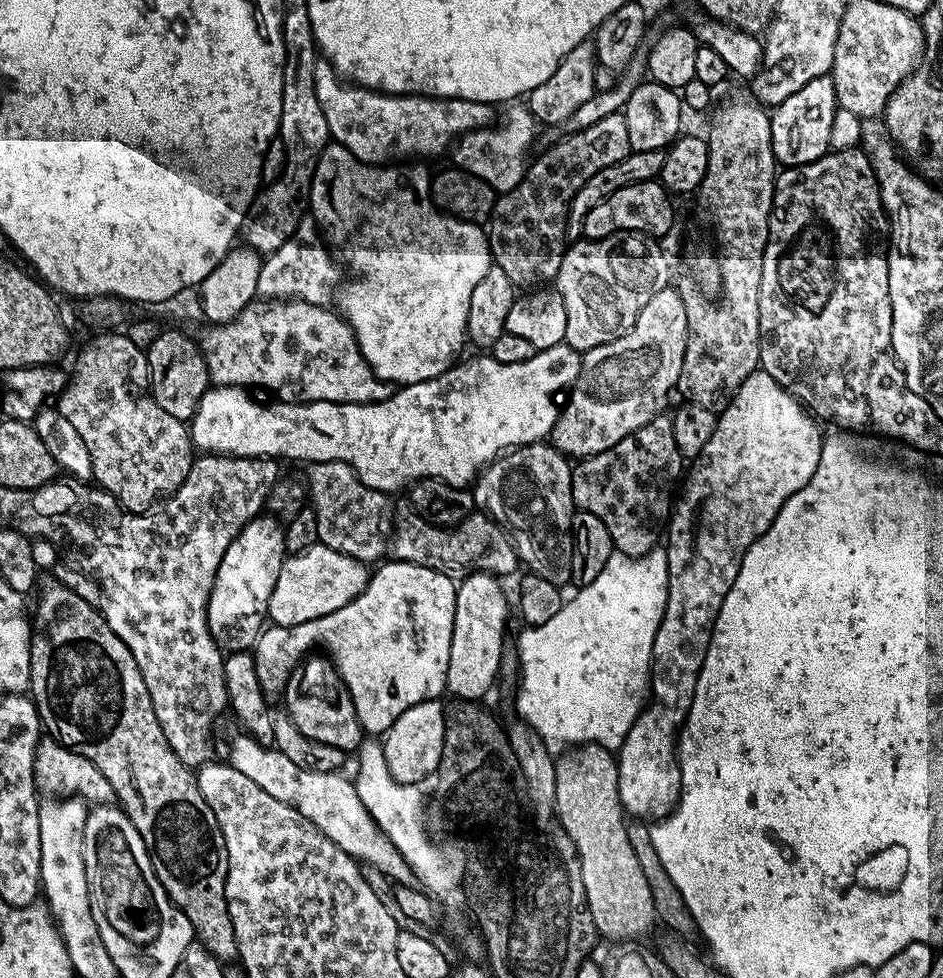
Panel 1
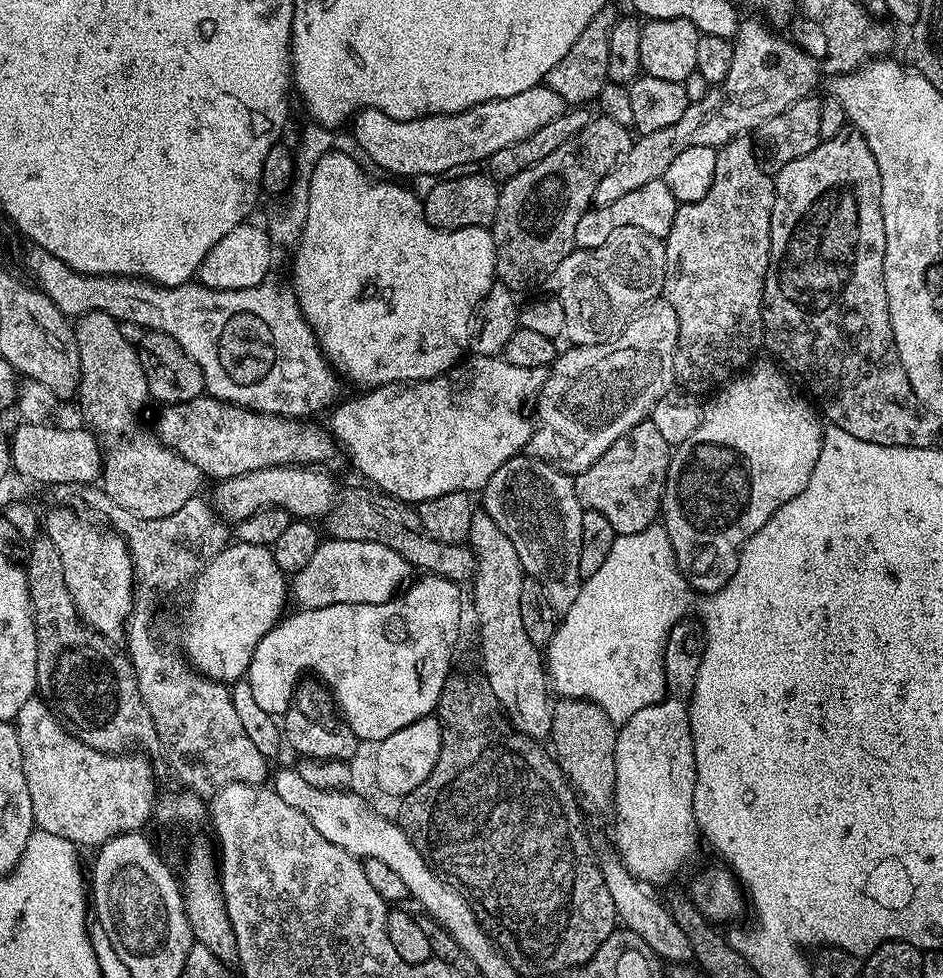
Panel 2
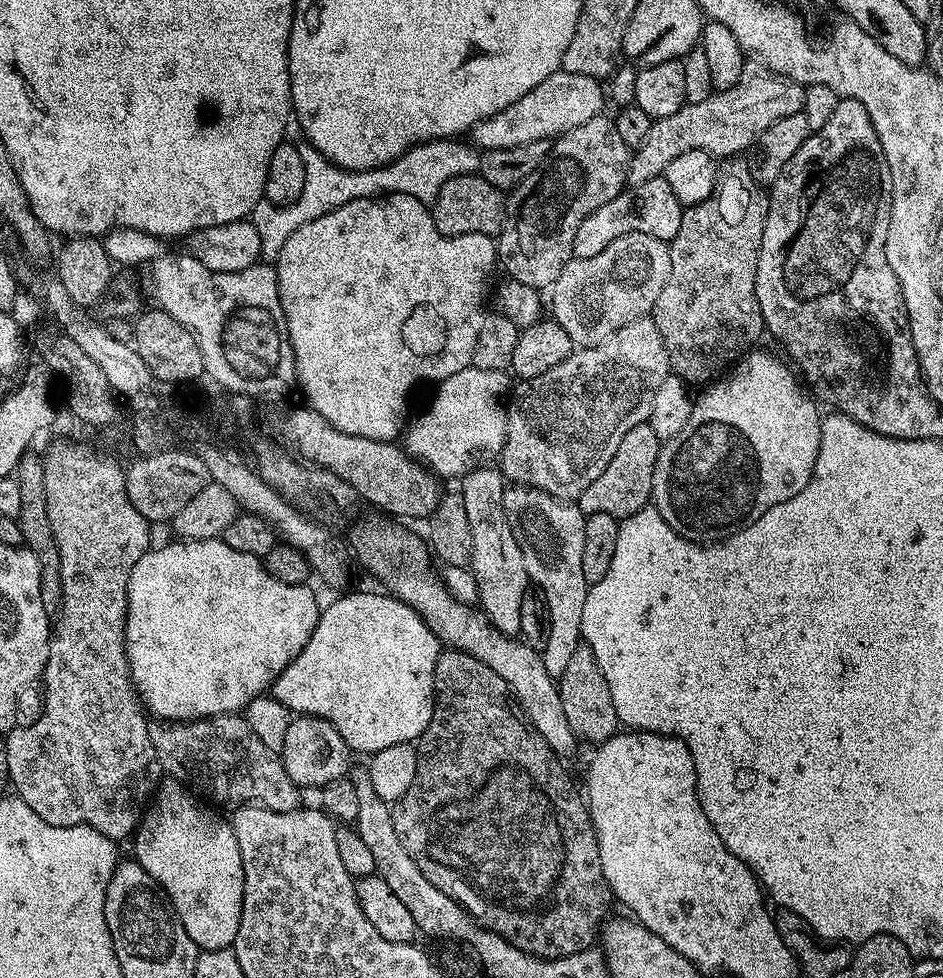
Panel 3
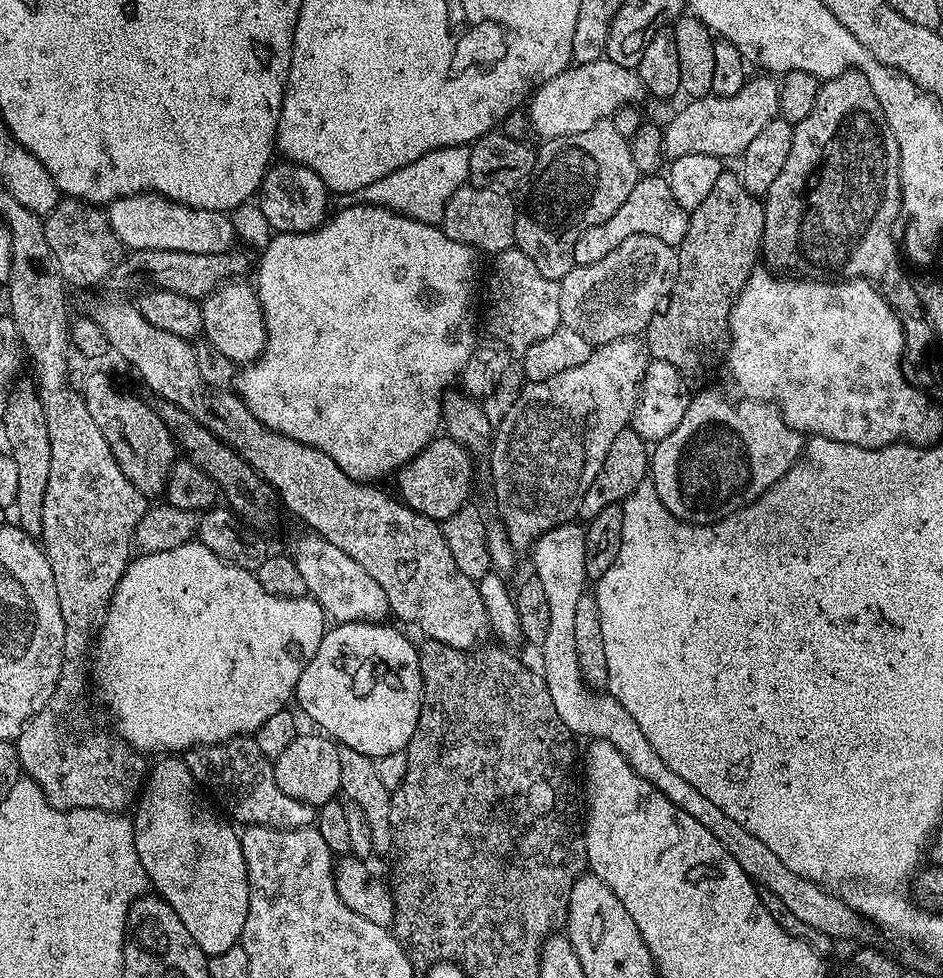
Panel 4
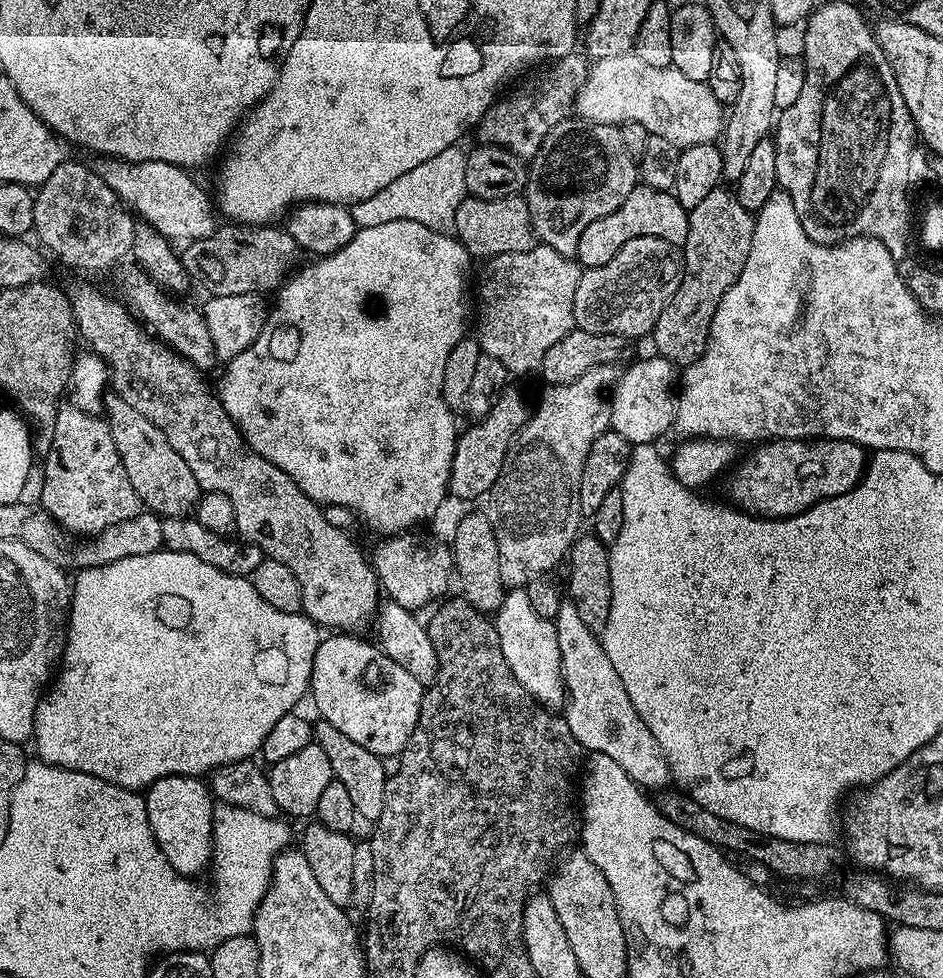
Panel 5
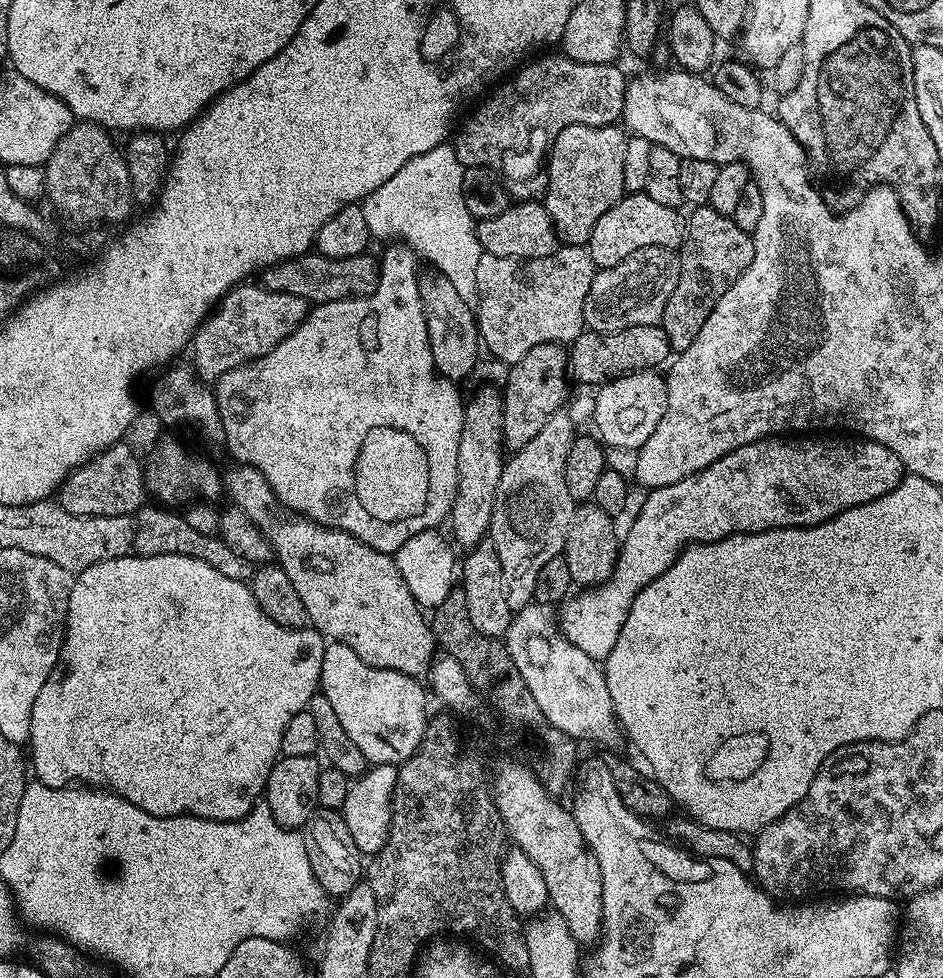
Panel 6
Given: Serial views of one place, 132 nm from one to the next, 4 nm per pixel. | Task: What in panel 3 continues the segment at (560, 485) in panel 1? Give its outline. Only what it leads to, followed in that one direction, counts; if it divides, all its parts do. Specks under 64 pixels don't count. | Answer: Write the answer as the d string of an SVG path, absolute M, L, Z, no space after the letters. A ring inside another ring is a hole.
M513 483L505 487L504 505L506 518L510 522L510 530L514 530L514 538L518 542L518 550L522 550L522 562L526 562L528 579L540 589L546 606L550 610L550 638L546 638L546 646L542 649L546 670L554 678L559 678L562 670L566 670L569 656L582 642L580 627L582 626L582 606L586 606L586 594L590 587L586 574L582 574L582 546L586 543L584 529L585 515L575 503L559 500L546 494L540 488L530 488L527 484Z

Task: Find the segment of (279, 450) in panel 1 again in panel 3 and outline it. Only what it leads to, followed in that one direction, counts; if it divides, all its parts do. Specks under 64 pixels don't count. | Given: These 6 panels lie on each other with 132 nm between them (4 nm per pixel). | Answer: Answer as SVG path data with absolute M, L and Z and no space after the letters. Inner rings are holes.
M469 366L458 370L458 374L450 374L450 378L439 381L435 385L436 393L433 394L428 408L422 409L417 416L415 413L411 417L410 423L405 427L402 433L403 450L413 460L419 460L429 472L438 478L445 478L444 476L463 477L464 473L477 463L476 452L498 454L504 448L506 430L508 429L506 407L506 397L510 392L508 380L510 381L510 376L507 371L482 370Z

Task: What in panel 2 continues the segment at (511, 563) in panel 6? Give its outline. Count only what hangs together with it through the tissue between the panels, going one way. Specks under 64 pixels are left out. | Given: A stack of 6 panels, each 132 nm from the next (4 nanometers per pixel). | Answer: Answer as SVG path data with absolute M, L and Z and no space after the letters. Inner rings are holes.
M657 298L640 309L613 340L594 346L582 344L565 347L565 352L563 349L547 369L544 385L536 397L531 455L569 474L594 466L594 462L598 462L598 458L602 458L602 454L606 454L606 450L610 450L610 446L614 446L614 442L618 442L626 430L649 419L657 402L673 391L677 342L678 314L674 314L674 306L670 306L667 300Z

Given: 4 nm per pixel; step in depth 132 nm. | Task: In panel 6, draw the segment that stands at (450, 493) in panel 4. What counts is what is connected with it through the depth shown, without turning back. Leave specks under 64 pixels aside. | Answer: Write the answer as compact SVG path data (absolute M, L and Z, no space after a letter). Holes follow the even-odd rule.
M553 343L534 346L521 361L511 365L507 371L508 381L502 384L503 447L515 450L526 446L526 442L530 442L530 438L534 438L534 434L538 434L538 430L546 426L548 419L565 407L564 399L568 396L568 384L570 385L568 354L565 345Z

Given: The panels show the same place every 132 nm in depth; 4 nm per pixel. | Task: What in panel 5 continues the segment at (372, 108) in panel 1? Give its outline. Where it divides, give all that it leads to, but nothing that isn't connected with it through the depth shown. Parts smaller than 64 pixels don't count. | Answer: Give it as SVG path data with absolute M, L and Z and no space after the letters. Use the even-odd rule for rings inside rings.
M635 51L618 58L596 60L588 69L586 82L576 95L574 112L591 124L622 125L638 122L646 126L648 135L667 138L679 148L719 141L726 123L726 112L714 98L707 83L686 78L671 66L655 68L642 62Z

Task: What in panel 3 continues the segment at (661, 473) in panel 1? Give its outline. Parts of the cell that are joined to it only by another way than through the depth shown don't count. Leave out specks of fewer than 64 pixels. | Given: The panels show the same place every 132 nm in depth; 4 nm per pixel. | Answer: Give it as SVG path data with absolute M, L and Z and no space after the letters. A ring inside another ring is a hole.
M639 424L622 438L614 458L606 465L606 470L582 490L578 507L585 516L590 514L610 514L617 518L633 516L638 510L649 507L654 486L654 466L658 462L661 441L658 434L654 434L651 424Z

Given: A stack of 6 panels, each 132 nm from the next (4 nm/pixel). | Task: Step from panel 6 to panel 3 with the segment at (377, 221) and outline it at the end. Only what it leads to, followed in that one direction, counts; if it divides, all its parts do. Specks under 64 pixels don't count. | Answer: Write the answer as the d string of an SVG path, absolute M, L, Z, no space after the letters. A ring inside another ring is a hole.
M457 139L430 140L426 144L404 152L394 162L371 168L365 172L351 172L331 164L314 145L304 142L299 145L302 162L306 166L306 183L302 185L302 194L293 204L275 204L262 199L254 206L250 217L254 230L258 230L258 238L262 238L260 260L274 262L280 256L282 246L286 246L286 238L294 234L294 230L302 230L314 218L322 218L330 210L338 210L338 206L346 206L346 202L355 200L371 200L381 194L406 194L410 198L418 198L423 204L431 205L432 199L450 182L450 178L471 176L479 173L481 153L469 143L460 144Z

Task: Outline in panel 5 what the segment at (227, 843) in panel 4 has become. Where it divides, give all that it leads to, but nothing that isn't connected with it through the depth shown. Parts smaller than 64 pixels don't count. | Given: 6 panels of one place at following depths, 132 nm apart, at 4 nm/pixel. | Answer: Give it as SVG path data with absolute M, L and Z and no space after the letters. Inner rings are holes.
M170 775L146 790L147 817L159 848L176 872L189 878L209 867L212 859L214 798L199 777Z

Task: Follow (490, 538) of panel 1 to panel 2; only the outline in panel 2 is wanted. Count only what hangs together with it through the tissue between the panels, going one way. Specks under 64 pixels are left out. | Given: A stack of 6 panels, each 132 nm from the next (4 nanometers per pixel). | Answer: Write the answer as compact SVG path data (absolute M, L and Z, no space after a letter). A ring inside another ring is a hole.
M371 487L364 488L348 488L339 493L338 499L332 506L332 511L326 517L328 523L327 535L333 540L369 540L370 542L378 542L382 546L388 546L395 550L398 554L402 554L402 558L406 558L406 562L412 565L413 569L419 570L424 574L441 576L447 580L455 580L457 582L468 582L476 575L476 556L471 548L464 544L447 544L446 542L438 542L434 538L430 538L430 534L426 534L426 530L420 521L420 513L415 507L409 506L399 500L395 500L393 496L385 496L379 491L373 490Z

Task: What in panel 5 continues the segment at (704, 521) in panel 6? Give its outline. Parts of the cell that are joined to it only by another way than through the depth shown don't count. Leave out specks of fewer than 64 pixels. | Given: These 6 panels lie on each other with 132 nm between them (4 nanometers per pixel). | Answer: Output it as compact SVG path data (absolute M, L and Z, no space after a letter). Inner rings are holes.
M809 438L807 440L774 440L761 443L748 457L741 459L731 473L732 481L728 484L728 496L735 507L754 516L779 518L797 516L818 502L846 494L864 477L866 450L861 444L849 440L825 440Z

